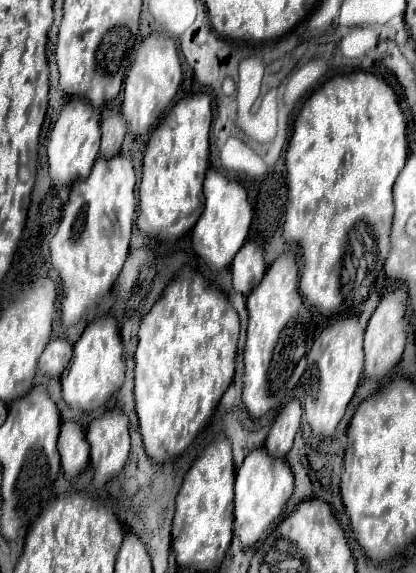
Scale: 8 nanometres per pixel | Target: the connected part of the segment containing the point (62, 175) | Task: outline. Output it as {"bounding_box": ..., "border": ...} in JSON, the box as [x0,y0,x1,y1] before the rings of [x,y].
{"bounding_box":[48,98,100,186],"border":[[[72,98],[56,120],[50,142],[48,142],[48,164],[50,176],[60,186],[70,186],[74,180],[88,178],[100,148],[100,114],[94,106],[88,106],[82,98]]]}

